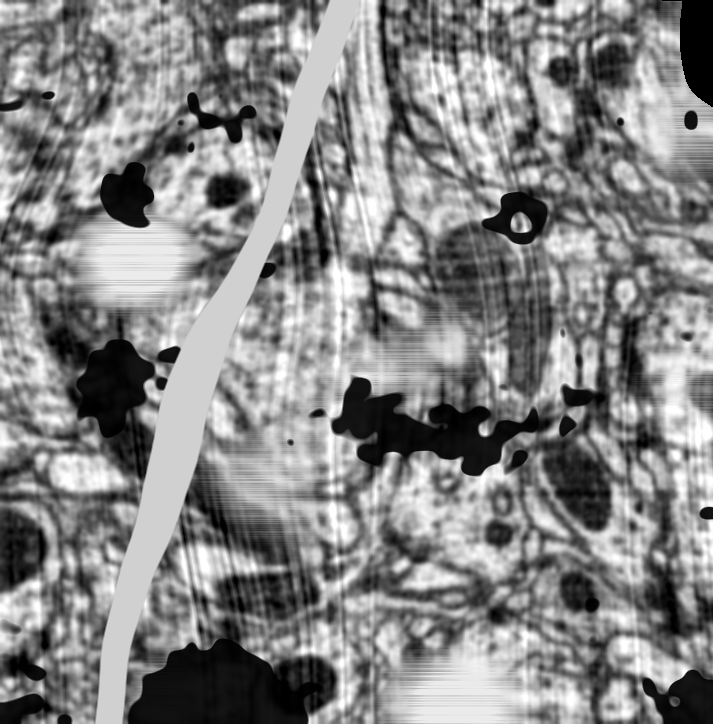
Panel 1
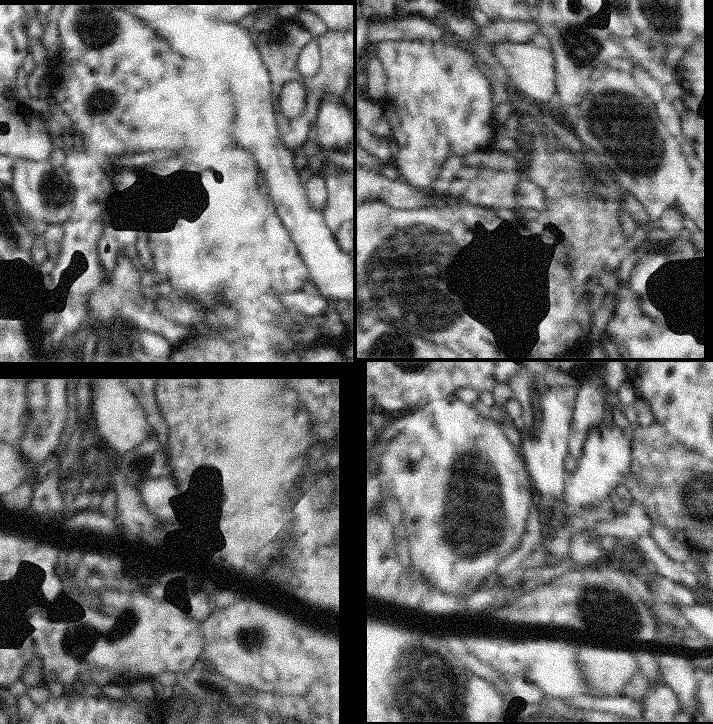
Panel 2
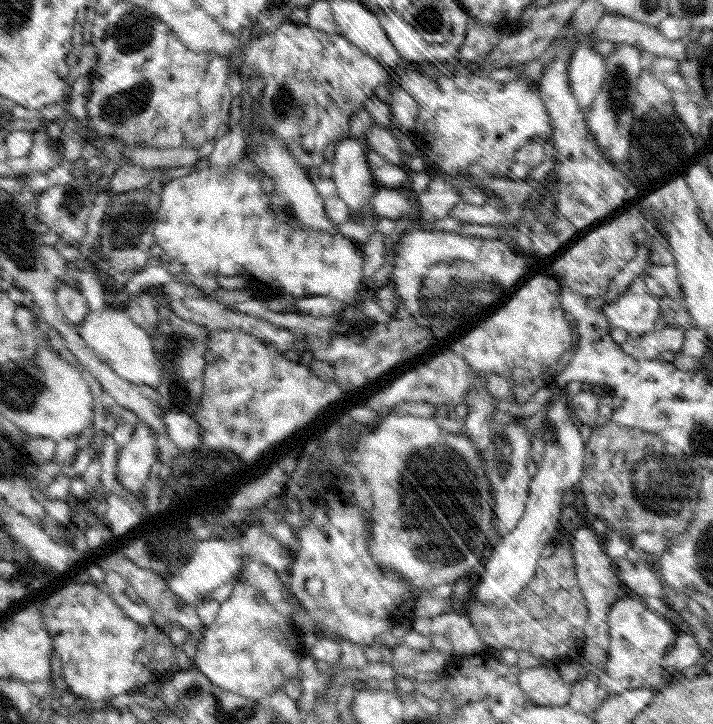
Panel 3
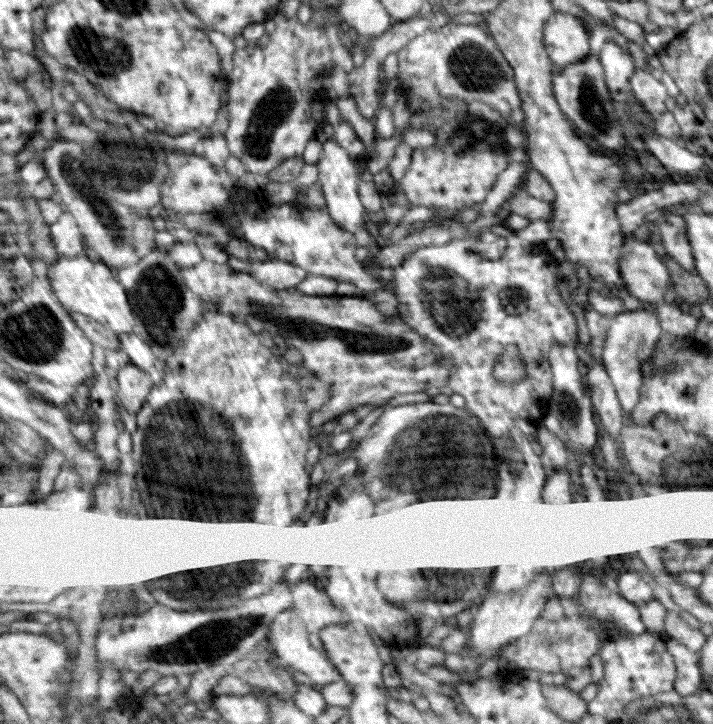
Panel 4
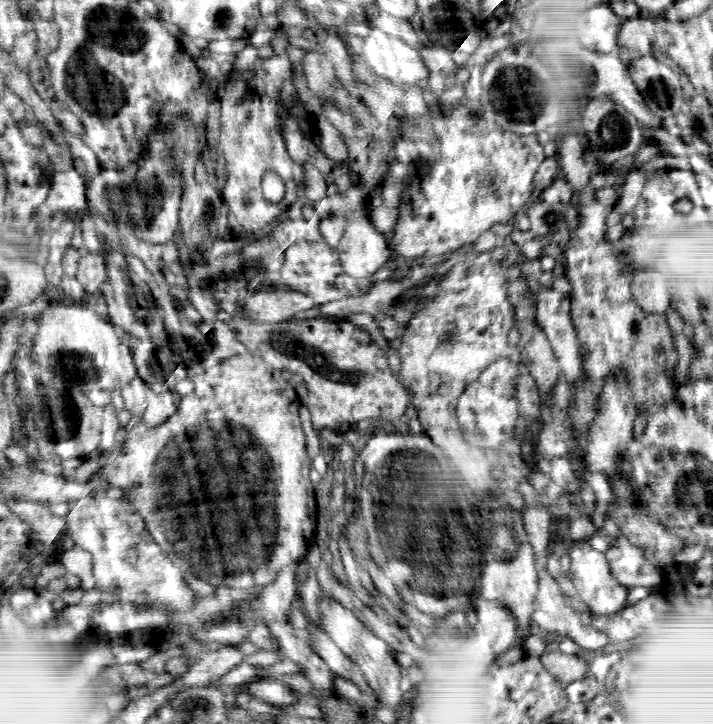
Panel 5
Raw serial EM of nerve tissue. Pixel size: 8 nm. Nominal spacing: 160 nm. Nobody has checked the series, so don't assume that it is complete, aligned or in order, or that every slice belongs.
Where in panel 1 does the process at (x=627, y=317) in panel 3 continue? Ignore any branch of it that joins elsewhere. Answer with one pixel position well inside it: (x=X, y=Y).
(x=624, y=291)

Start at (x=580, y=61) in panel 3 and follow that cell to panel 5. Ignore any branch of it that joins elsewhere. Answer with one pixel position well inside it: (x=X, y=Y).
(x=599, y=27)

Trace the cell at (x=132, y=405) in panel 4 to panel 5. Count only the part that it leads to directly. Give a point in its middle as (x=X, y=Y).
(x=161, y=405)

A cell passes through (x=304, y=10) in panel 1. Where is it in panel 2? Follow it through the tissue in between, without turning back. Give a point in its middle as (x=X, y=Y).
(x=335, y=127)

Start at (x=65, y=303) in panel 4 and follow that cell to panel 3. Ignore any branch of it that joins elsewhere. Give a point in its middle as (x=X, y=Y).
(x=122, y=344)

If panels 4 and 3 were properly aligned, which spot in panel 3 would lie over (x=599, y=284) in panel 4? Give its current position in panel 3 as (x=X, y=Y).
(x=593, y=326)

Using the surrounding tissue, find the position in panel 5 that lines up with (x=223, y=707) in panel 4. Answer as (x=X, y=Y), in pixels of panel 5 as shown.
(x=244, y=677)

